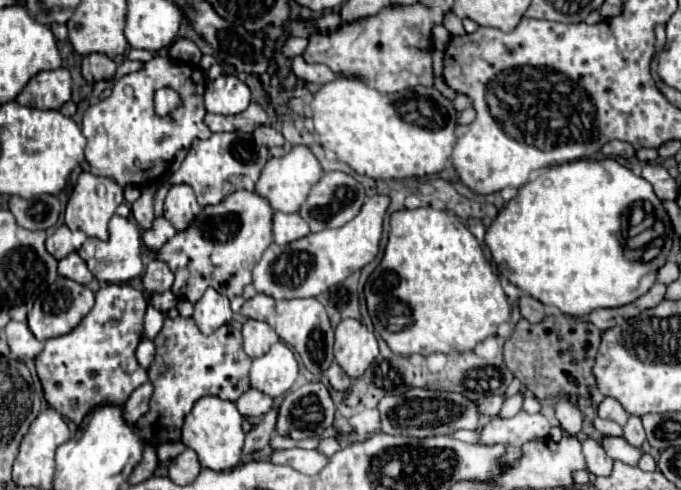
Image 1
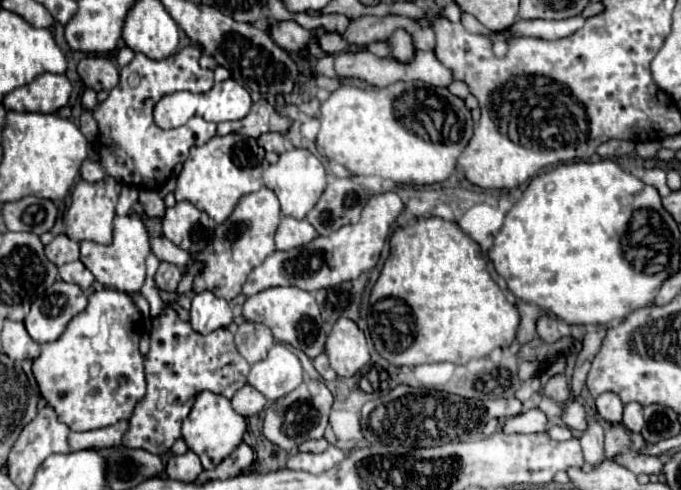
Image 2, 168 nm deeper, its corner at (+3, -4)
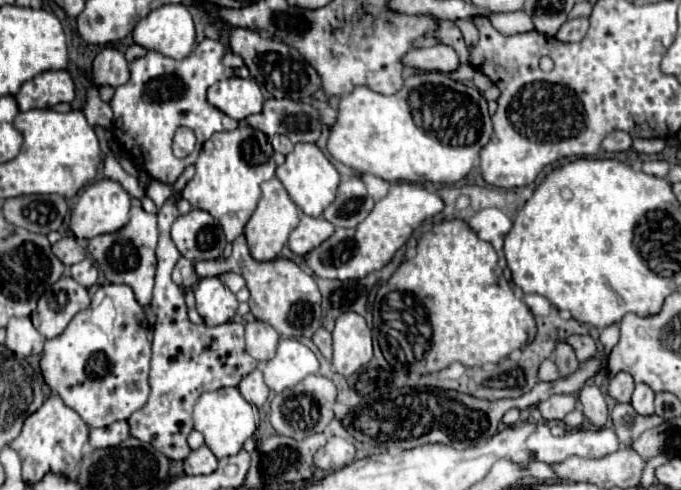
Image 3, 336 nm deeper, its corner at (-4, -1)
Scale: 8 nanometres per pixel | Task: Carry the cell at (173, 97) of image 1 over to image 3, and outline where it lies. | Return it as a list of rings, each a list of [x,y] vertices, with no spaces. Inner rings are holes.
[[[234,76],[210,86],[206,100],[226,116],[234,120],[244,120],[246,116],[262,110],[264,96],[254,80]]]

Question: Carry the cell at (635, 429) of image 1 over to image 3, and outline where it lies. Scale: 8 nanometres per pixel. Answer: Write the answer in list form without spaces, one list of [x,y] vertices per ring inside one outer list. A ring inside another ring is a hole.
[[[636,384],[632,394],[632,408],[642,416],[654,414],[654,392],[646,384]]]

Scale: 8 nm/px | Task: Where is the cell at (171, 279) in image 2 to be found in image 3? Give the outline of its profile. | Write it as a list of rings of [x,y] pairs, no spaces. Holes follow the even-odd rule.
[[[180,256],[180,260],[178,260],[176,266],[174,266],[172,280],[174,280],[182,290],[194,286],[194,284],[198,282],[198,276],[196,276],[196,272],[194,272],[194,262],[192,262],[192,260],[186,260],[184,256]]]

